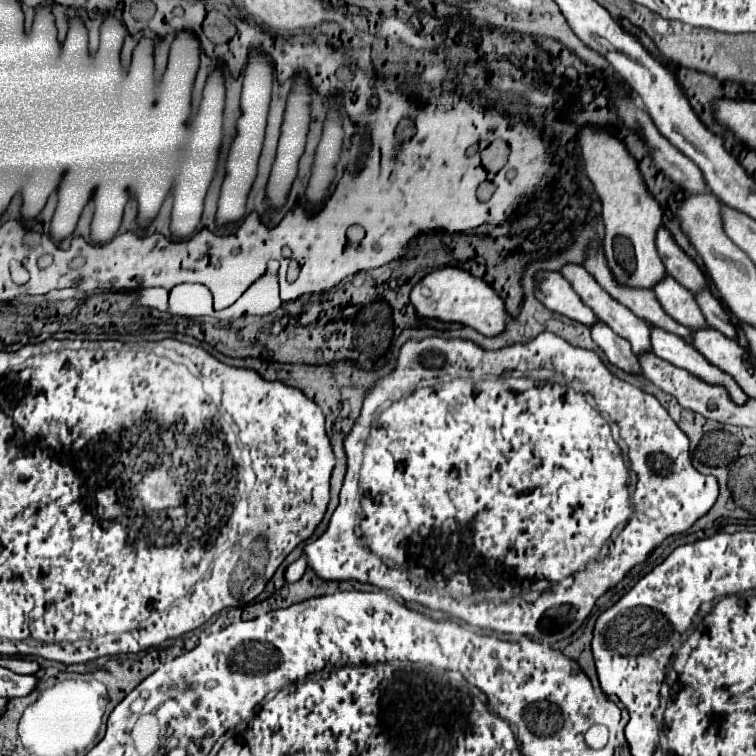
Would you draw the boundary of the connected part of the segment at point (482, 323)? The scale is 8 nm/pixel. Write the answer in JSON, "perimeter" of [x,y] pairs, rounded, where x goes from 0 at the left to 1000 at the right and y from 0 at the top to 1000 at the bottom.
{"perimeter":[[[586,354],[565,362],[544,386],[544,399],[557,421],[578,421],[583,426],[607,426],[639,444],[657,444],[668,437],[671,413],[665,394],[636,368],[615,362],[607,354]]]}

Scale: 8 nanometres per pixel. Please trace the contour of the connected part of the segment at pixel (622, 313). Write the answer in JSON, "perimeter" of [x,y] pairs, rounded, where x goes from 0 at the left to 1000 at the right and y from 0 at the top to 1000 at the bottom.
{"perimeter":[[[753,349],[753,352],[747,352],[747,354],[742,357],[742,362],[753,370],[753,376],[755,376],[755,378],[761,381],[761,386],[769,392],[769,397],[790,415],[790,421],[792,421],[795,426],[800,426],[813,442],[824,444],[824,447],[835,455],[835,460],[837,460],[837,466],[840,466],[843,471],[861,466],[861,437],[858,437],[856,426],[851,426],[848,421],[843,421],[840,415],[835,415],[835,410],[829,410],[824,402],[813,399],[813,397],[787,373],[787,368],[784,368],[771,352]]]}

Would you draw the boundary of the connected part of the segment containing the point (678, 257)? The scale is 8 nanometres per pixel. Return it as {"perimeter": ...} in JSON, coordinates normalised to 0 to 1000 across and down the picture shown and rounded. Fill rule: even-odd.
{"perimeter":[[[874,299],[869,307],[869,331],[872,339],[882,354],[882,362],[893,368],[901,378],[906,378],[911,386],[925,389],[935,381],[933,362],[925,357],[925,352],[893,323],[890,312]]]}

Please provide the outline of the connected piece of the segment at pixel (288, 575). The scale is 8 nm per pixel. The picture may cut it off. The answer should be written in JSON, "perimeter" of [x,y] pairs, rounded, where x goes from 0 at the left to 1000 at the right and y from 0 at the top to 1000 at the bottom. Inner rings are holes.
{"perimeter":[[[396,738],[396,741],[390,741],[390,743],[388,743],[388,746],[380,751],[380,757],[377,757],[377,767],[380,767],[380,770],[393,770],[393,767],[401,762],[403,751],[406,751],[406,743],[403,743],[403,738]]]}

